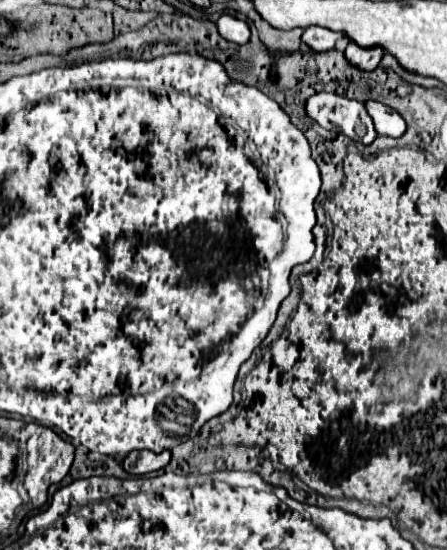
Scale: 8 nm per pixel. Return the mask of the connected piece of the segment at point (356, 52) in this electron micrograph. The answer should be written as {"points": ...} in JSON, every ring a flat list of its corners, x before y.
{"points":[[350,43,344,51,346,59,350,65,362,69,362,71,374,71,380,65,382,59,382,49,374,47,374,49,362,49,356,43]]}

